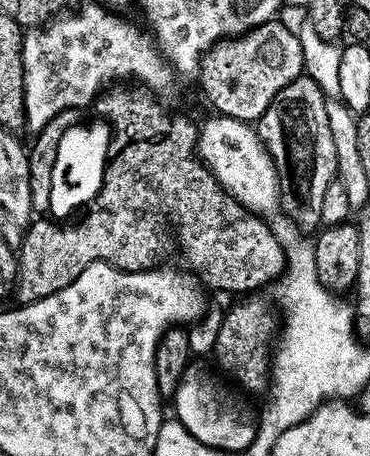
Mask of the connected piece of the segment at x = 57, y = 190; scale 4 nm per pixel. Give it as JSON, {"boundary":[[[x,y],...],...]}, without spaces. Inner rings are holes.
{"boundary":[[[101,119],[81,125],[74,123],[65,131],[57,145],[56,162],[52,170],[49,213],[56,220],[70,218],[77,209],[88,206],[95,199],[103,184],[104,169],[107,167],[108,146],[111,144],[112,128]]]}

